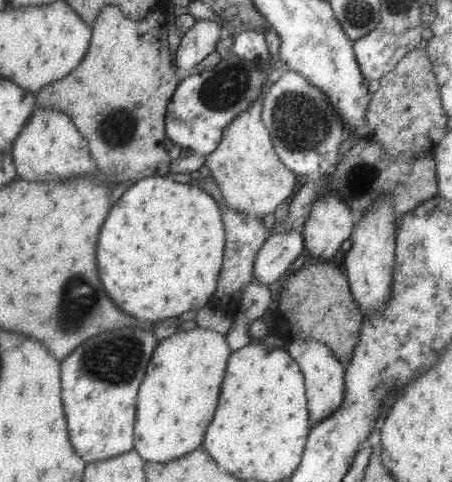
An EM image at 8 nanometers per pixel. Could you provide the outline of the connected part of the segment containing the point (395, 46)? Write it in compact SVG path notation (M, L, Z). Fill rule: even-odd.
M416 26L394 35L376 27L355 39L352 51L362 75L367 80L386 75L405 53L418 45L422 31L420 26Z

